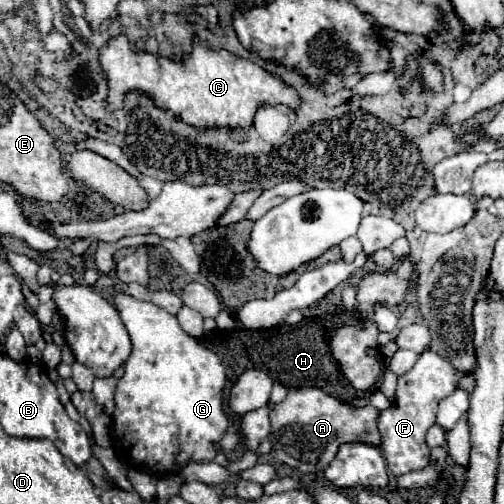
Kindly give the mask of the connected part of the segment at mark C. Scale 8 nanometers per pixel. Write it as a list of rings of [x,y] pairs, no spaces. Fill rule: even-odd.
[[[119,34],[103,44],[99,50],[99,64],[109,88],[109,110],[119,110],[125,94],[137,92],[149,96],[157,108],[171,112],[175,118],[181,118],[181,122],[197,130],[247,130],[253,124],[257,108],[261,106],[283,104],[295,112],[301,104],[299,92],[293,86],[287,86],[279,76],[263,70],[247,58],[231,54],[225,48],[215,50],[205,46],[197,38],[193,38],[193,48],[185,58],[171,60],[145,50],[137,52],[129,38]]]

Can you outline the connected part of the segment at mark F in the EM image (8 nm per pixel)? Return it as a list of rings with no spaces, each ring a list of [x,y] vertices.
[[[425,350],[417,364],[403,376],[399,376],[397,384],[397,396],[391,410],[383,410],[379,416],[379,432],[383,438],[383,456],[387,460],[389,470],[400,476],[411,471],[421,470],[429,464],[429,446],[425,444],[427,430],[435,424],[437,406],[443,398],[451,396],[459,386],[457,370],[441,358],[439,354],[433,354],[431,350]]]

